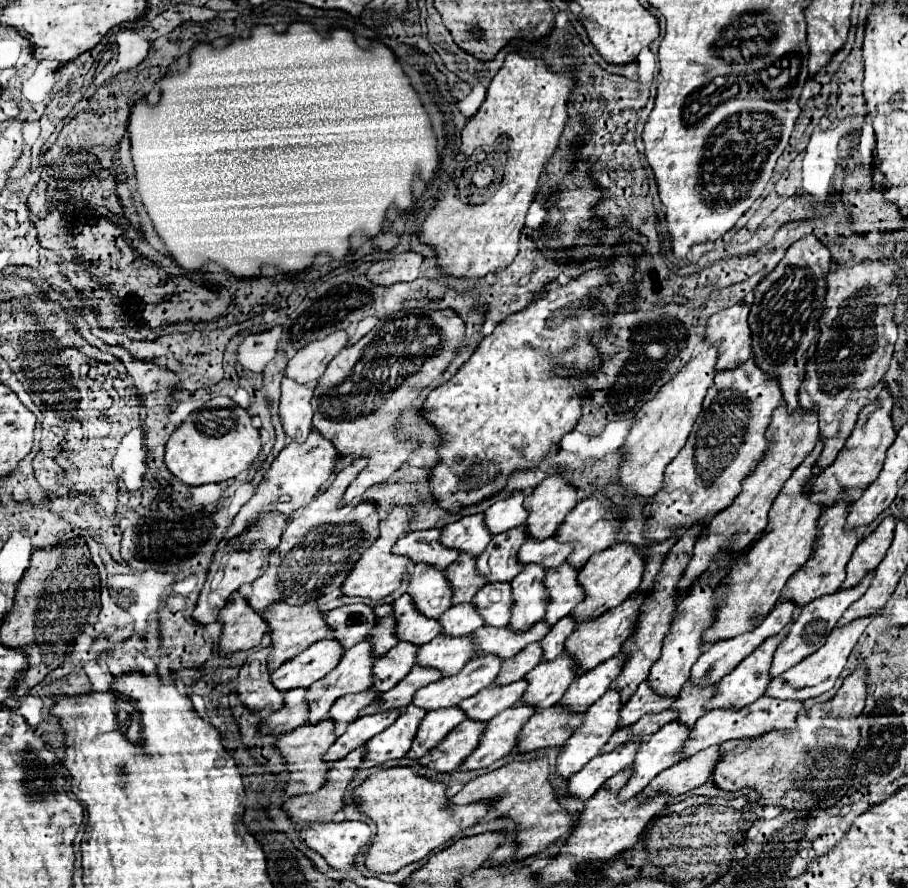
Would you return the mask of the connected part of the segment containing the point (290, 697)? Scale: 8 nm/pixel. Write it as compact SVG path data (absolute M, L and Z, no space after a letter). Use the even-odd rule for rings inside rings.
M293 689L283 695L285 705L279 711L273 711L269 717L261 719L259 731L263 735L271 733L287 733L293 731L295 727L301 727L307 723L309 709L305 703L305 693L307 689Z

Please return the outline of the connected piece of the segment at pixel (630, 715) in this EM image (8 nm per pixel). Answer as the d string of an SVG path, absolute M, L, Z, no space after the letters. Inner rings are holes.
M641 683L639 689L635 691L635 695L631 697L629 703L625 703L625 707L621 709L621 727L629 727L633 723L637 723L643 715L647 713L661 713L665 709L669 709L669 705L675 699L671 697L659 697L651 691L649 683Z

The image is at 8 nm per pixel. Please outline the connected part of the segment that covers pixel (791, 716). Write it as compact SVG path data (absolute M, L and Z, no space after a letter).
M761 697L755 703L751 703L749 707L741 709L741 711L709 711L703 717L697 719L697 723L691 729L689 739L685 741L685 745L681 747L681 759L687 759L695 753L699 753L701 749L713 747L713 745L721 745L725 741L731 739L757 739L773 729L793 729L795 727L795 717L799 715L799 711L803 709L801 701L781 701L781 699L773 699L773 697Z

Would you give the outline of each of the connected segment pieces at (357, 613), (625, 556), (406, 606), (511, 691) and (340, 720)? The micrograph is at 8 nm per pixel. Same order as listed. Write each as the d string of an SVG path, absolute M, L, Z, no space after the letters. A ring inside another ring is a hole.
M355 603L329 611L325 623L333 629L333 639L337 639L341 647L349 649L355 643L369 639L369 631L375 627L375 615L369 605Z
M617 543L589 557L589 561L579 571L579 585L585 591L585 599L571 611L571 617L577 623L581 623L581 619L595 619L597 615L609 611L609 607L617 607L617 603L623 603L629 595L633 595L639 589L643 569L645 569L643 557L629 543Z
M401 595L393 601L393 615L397 627L397 639L413 645L425 645L433 637L441 635L441 625L437 619L423 617L409 595Z
M525 679L503 685L503 687L499 687L499 685L485 687L485 691L479 691L477 695L463 699L457 707L467 715L467 719L485 723L485 721L493 719L493 715L499 715L507 707L513 707L521 699L525 687L527 687Z
M371 689L357 693L357 695L339 697L327 715L327 719L333 719L333 723L335 723L335 737L339 737L347 729L347 725L357 719L359 711L365 709L369 703L373 703L373 699L377 699L377 697L379 695L373 693Z

